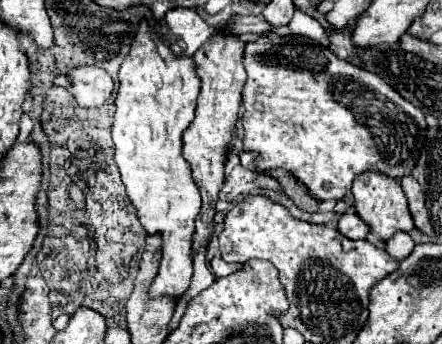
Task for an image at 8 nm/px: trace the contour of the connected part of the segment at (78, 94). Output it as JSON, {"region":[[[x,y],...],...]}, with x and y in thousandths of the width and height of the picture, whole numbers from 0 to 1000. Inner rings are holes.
{"region":[[[176,192],[163,198],[149,221],[158,233],[154,267],[181,308],[231,308],[240,291],[253,285],[258,238],[249,215],[222,192]]]}

